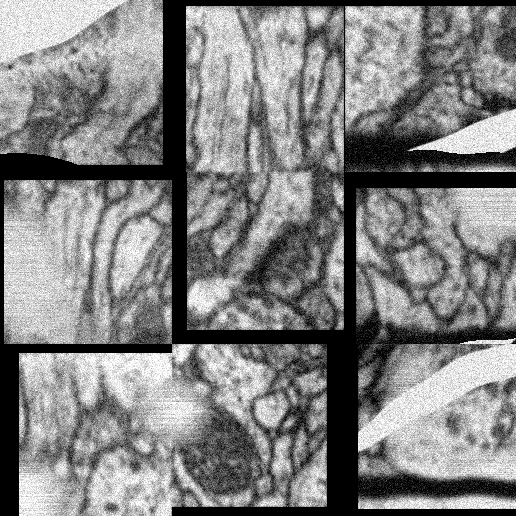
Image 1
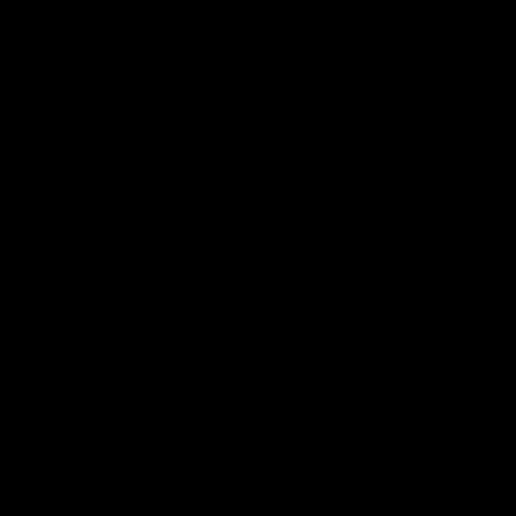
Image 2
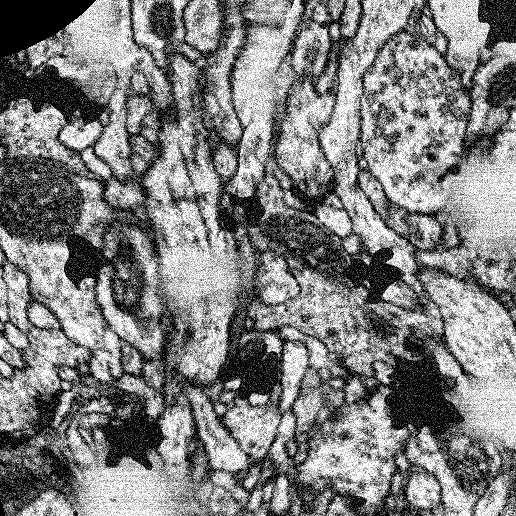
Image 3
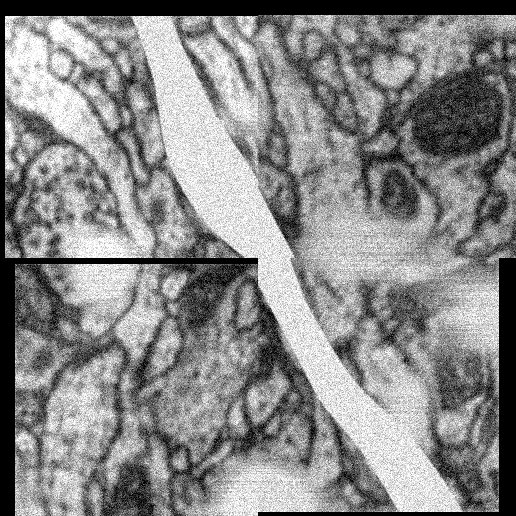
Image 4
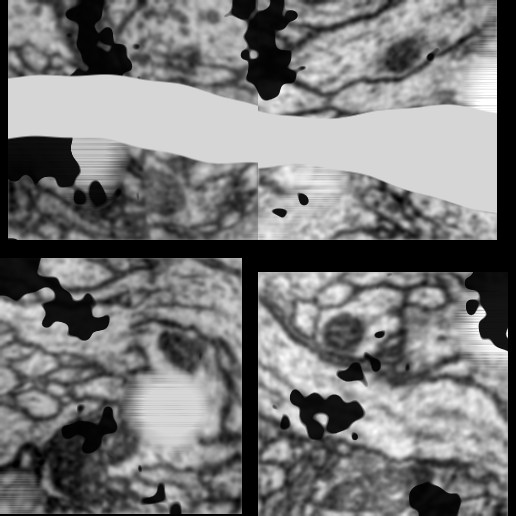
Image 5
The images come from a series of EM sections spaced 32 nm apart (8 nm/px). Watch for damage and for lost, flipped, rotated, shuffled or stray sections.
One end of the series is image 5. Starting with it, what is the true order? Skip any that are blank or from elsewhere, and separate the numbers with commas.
5, 1, 4, 3

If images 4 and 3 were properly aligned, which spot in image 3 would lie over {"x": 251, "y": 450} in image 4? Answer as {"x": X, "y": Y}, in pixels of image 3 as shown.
{"x": 311, "y": 378}

